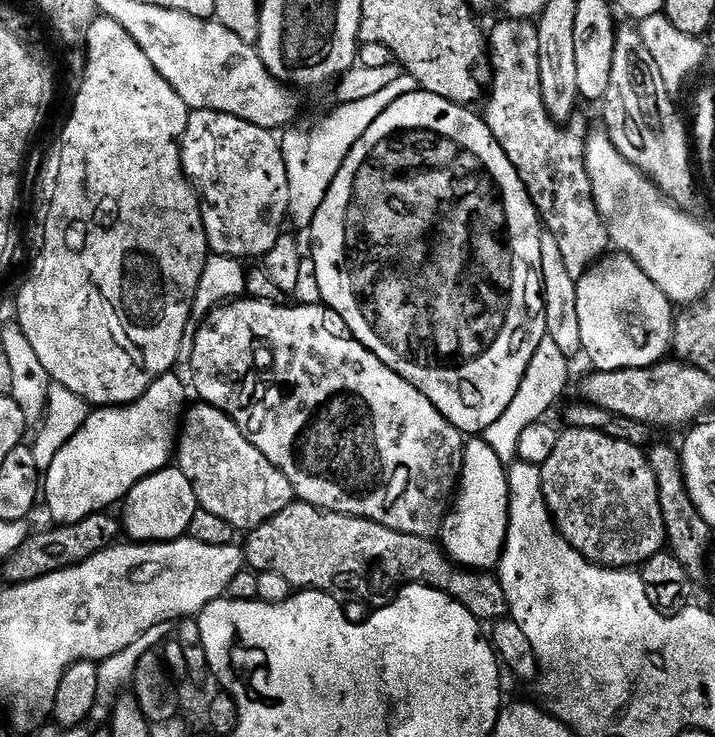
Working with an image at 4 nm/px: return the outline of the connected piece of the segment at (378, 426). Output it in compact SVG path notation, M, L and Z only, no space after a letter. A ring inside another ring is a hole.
M241 298L241 299L239 299L239 300L233 300L233 301L232 301L232 303L231 303L231 304L223 304L223 306L221 306L221 308L216 308L216 309L215 309L215 310L213 310L213 312L211 312L211 313L210 313L210 315L208 315L208 317L207 317L207 318L206 318L206 319L204 319L204 321L202 321L202 323L201 323L201 324L199 324L199 326L198 326L198 327L197 327L197 328L196 328L196 337L195 337L195 338L194 338L194 354L193 354L193 355L192 355L192 362L191 362L191 365L190 365L190 371L192 371L192 384L193 384L193 385L192 385L192 384L191 384L191 387L192 387L192 388L193 388L193 389L194 389L194 392L195 392L195 388L194 388L194 387L196 387L196 392L197 392L197 394L198 394L198 395L200 395L200 396L198 396L198 397L199 397L199 399L200 399L200 400L201 400L201 401L203 401L203 403L205 403L205 404L209 404L209 406L210 406L210 407L216 407L216 408L217 408L217 409L218 409L218 410L220 410L220 411L222 411L222 412L224 412L224 413L225 413L225 414L226 414L226 415L228 415L228 416L229 416L229 417L230 417L230 419L232 419L232 420L233 420L233 422L235 422L235 423L236 423L236 424L237 424L237 426L238 426L238 430L240 430L240 431L241 431L241 432L242 432L242 434L244 434L244 435L245 435L245 436L246 436L246 438L247 438L247 439L248 439L248 440L249 440L249 441L250 441L250 442L251 442L251 444L253 444L253 445L254 445L254 446L256 446L256 447L257 447L257 448L258 448L258 450L260 450L260 451L261 451L261 452L262 452L262 454L264 454L264 455L265 455L265 456L266 456L266 458L268 458L268 459L269 459L269 460L270 460L270 462L272 462L272 463L273 463L273 464L274 464L274 466L276 466L276 467L277 467L277 468L278 468L278 470L280 470L280 471L281 471L281 472L282 472L282 474L284 474L284 475L285 475L285 476L286 476L286 478L288 478L288 479L289 479L289 480L290 480L290 484L291 484L291 485L292 485L292 486L293 486L293 490L294 490L294 492L295 492L295 499L296 499L296 500L297 500L297 501L300 501L300 502L303 502L303 503L306 503L306 504L313 504L313 505L314 505L314 506L318 506L318 507L319 507L319 508L324 508L324 509L325 509L325 510L326 510L326 511L327 511L327 512L337 512L337 513L338 513L338 514L346 514L346 515L347 515L347 516L357 516L357 517L358 517L358 518L366 518L366 519L367 519L367 520L369 520L369 521L370 521L370 522L378 522L378 523L379 523L379 524L381 524L381 525L382 525L382 526L390 526L390 530L398 530L398 531L399 531L399 532L401 532L401 533L402 533L402 534L414 534L414 535L415 535L415 536L426 536L426 537L429 537L429 538L436 538L436 537L439 537L439 534L440 534L440 528L441 528L441 527L442 527L442 526L443 526L443 525L444 525L444 518L445 518L445 516L447 516L447 514L448 514L448 509L449 509L449 507L450 507L450 505L451 505L451 503L452 503L452 501L453 501L453 499L454 499L454 493L455 493L455 491L456 491L456 489L457 489L457 487L458 487L458 485L459 485L459 482L460 482L460 471L461 471L461 470L462 470L462 458L463 458L463 457L464 457L464 445L465 445L465 443L466 443L466 436L465 436L465 433L463 433L463 432L459 432L459 431L458 431L458 429L457 429L457 428L455 428L455 426L454 426L454 425L453 425L453 424L451 424L451 423L450 423L450 422L449 422L449 421L448 421L448 420L447 420L447 419L446 419L446 418L445 418L445 417L444 417L444 415L442 415L442 413L441 413L441 412L439 412L439 411L438 411L438 410L437 410L437 409L436 409L436 407L434 407L434 405L432 405L432 403L431 403L431 402L430 402L430 398L426 398L426 397L425 397L425 396L424 396L424 395L423 395L423 394L421 394L421 393L420 393L420 391L419 391L419 390L417 390L417 389L416 389L416 387L415 387L415 386L413 386L413 384L411 384L411 383L410 383L410 382L406 382L406 378L402 378L402 377L401 377L401 376L400 376L400 375L398 375L398 373L397 373L397 372L395 372L395 371L394 371L394 370L390 370L390 366L386 366L386 365L385 365L385 364L383 364L383 363L382 363L382 362L381 362L381 361L380 361L380 360L379 360L379 359L378 359L378 357L376 357L376 356L375 356L375 355L374 355L374 354L373 354L373 352L372 352L372 351L370 351L370 350L369 350L369 349L368 349L368 348L367 348L367 347L366 347L366 346L362 346L362 345L361 345L361 344L359 344L359 342L357 342L357 340L353 340L353 339L351 339L351 338L349 338L349 337L348 337L348 336L347 336L347 335L344 335L344 336L345 336L345 337L344 337L344 336L335 336L335 334L334 334L334 333L332 333L332 332L331 332L331 330L330 330L330 329L328 329L328 328L327 328L327 324L328 324L328 316L329 316L329 317L330 317L330 312L329 312L329 309L328 309L328 308L327 308L327 307L324 307L324 306L321 306L321 305L320 305L320 304L319 304L319 303L316 303L316 304L300 304L300 305L298 305L298 306L297 306L297 308L292 308L292 307L293 307L293 306L285 306L285 305L283 305L283 304L271 304L271 303L270 303L270 302L262 302L262 301L261 301L261 300L253 300L253 299L251 299L251 298ZM268 351L272 351L272 364L271 364L271 362L270 362L270 361L268 361L268 360L263 360L263 358L262 358L262 357L260 357L260 356L256 356L256 355L258 355L258 354L259 354L259 352L268 352Z

